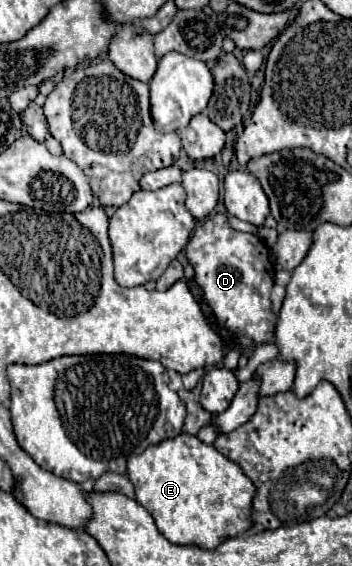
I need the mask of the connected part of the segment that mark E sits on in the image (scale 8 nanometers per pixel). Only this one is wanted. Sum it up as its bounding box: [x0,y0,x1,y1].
[127,433,255,549]

